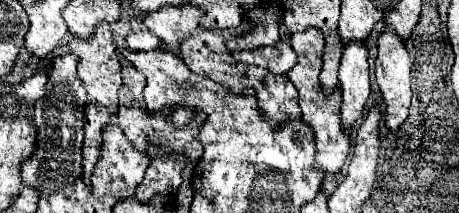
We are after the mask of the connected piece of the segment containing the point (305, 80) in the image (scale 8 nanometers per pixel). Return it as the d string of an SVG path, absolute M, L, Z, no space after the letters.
M308 29L302 33L292 33L290 35L290 45L294 47L298 55L298 63L286 73L288 79L296 85L300 93L300 109L302 109L302 119L314 129L316 137L316 165L320 165L324 171L340 171L344 165L344 159L350 151L350 137L344 133L342 123L340 123L340 89L336 89L332 95L324 95L318 75L322 69L322 53L324 53L324 35L316 29Z

